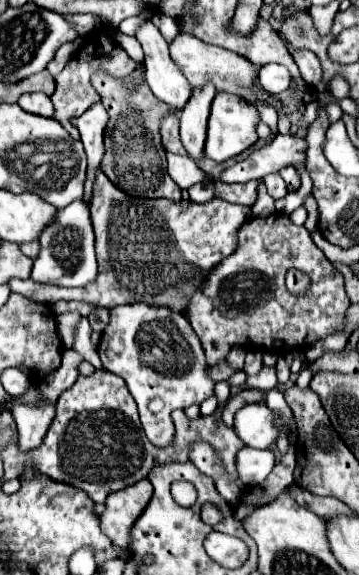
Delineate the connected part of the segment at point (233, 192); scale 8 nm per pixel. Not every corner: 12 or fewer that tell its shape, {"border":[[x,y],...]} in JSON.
{"border":[[214,181],[214,195],[228,203],[252,207],[258,181]]}

